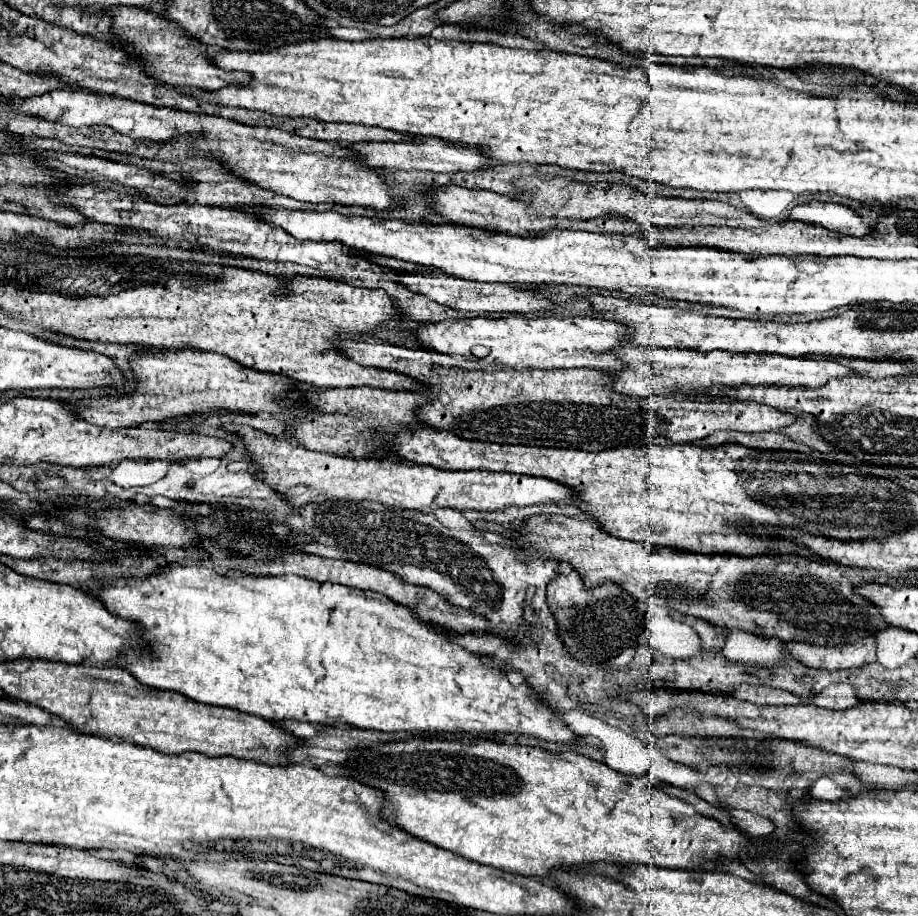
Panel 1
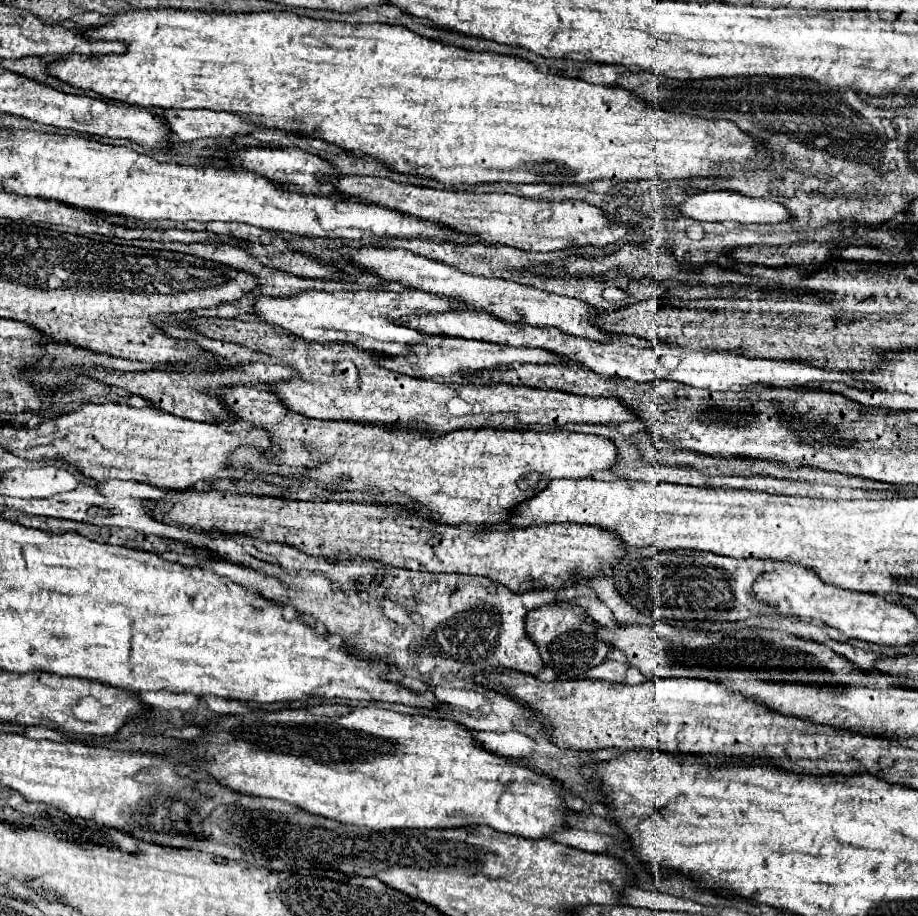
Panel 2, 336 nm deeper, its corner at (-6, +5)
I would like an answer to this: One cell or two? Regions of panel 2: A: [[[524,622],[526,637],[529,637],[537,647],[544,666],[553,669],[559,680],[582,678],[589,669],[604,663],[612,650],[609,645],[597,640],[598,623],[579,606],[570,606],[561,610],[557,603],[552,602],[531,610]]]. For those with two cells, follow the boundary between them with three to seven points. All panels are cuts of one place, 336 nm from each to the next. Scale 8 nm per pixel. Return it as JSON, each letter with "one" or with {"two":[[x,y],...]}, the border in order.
{"A":"one"}

